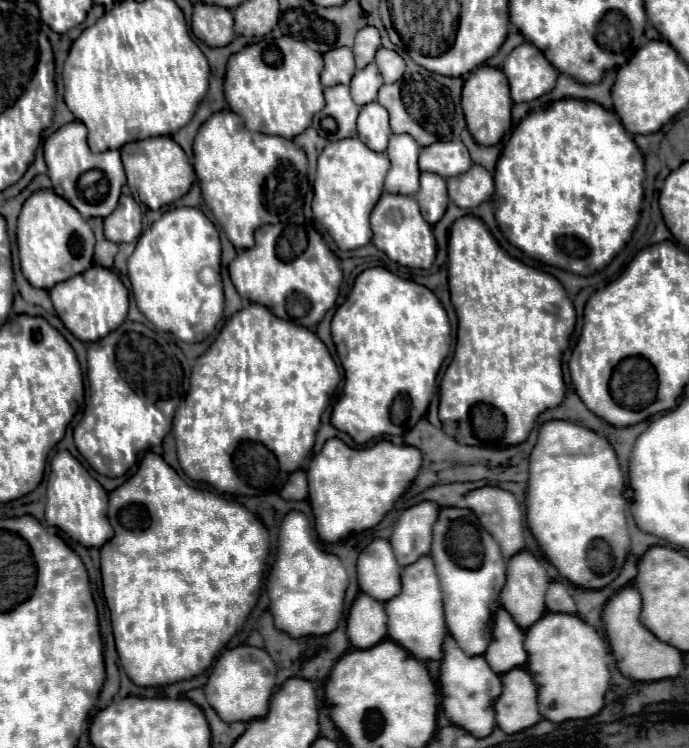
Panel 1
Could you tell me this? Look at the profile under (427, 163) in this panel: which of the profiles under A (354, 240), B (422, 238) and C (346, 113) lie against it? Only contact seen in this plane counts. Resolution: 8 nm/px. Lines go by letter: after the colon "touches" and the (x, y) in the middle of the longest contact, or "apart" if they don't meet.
A: apart
B: apart
C: apart

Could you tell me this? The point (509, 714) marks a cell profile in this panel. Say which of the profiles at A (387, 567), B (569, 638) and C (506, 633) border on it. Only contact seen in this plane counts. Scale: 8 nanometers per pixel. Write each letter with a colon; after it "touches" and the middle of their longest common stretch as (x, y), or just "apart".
A: apart
B: touches (536, 691)
C: touches (511, 669)

